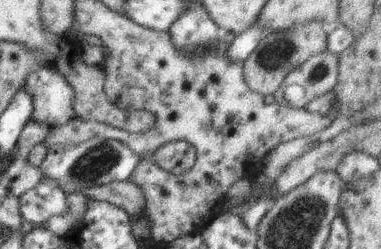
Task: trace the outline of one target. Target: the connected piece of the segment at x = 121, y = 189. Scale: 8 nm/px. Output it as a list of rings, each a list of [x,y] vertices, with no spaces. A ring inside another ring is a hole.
[[[109,182],[109,184],[96,185],[88,191],[88,198],[115,204],[117,208],[125,210],[132,218],[145,210],[145,196],[143,190],[129,182]]]

